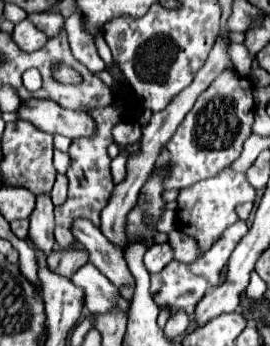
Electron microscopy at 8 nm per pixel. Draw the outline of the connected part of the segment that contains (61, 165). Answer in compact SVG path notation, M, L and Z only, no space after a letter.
M55 151L53 165L55 165L55 169L57 169L61 175L65 175L65 173L67 173L69 163L71 163L71 159L69 159L69 155L67 155L67 153L63 153L63 151Z

